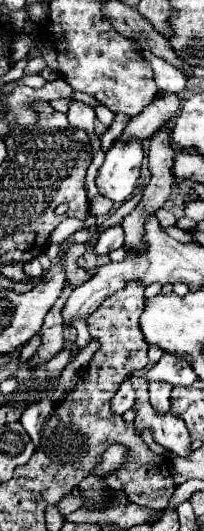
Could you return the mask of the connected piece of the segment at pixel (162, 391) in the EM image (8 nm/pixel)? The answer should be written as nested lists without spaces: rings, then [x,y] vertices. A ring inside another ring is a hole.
[[[152,381],[150,383],[150,401],[154,409],[160,409],[160,413],[170,411],[170,391],[174,385],[164,383],[164,381]]]

